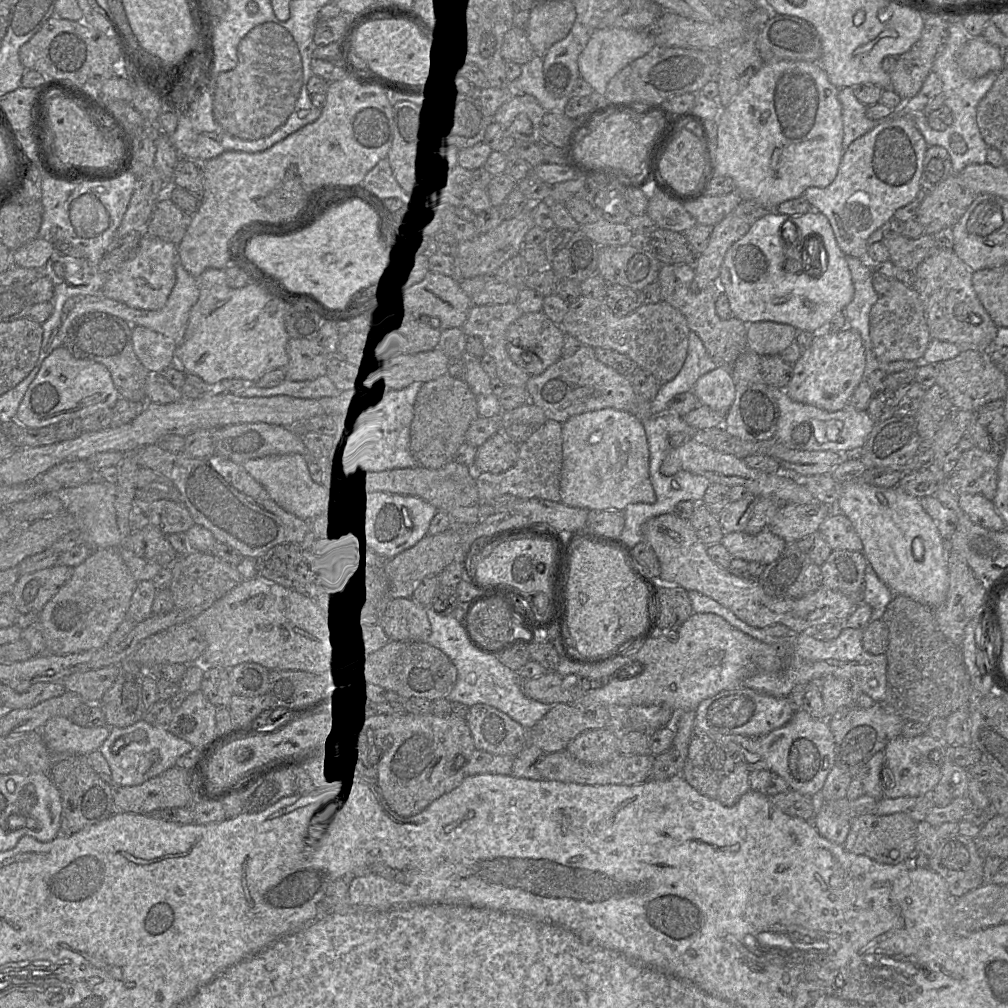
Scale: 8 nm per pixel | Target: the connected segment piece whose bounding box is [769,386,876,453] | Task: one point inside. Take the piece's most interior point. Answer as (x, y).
(804, 427)

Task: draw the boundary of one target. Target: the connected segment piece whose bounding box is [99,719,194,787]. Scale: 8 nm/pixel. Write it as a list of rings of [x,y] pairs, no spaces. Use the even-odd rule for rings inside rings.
[[[140,720],[125,728],[110,728],[110,734],[103,742],[99,751],[108,762],[112,785],[114,787],[137,786],[159,776],[166,770],[175,766],[176,761],[194,747],[174,736],[167,728],[160,728]],[[118,739],[125,741],[125,746],[113,753],[112,747]]]

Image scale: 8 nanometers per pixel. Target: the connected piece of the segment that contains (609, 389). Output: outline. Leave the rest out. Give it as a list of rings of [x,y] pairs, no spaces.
[[[581,346],[573,356],[561,358],[544,373],[530,377],[526,391],[529,403],[541,408],[548,420],[561,424],[575,415],[605,408],[626,411],[638,417],[638,395],[630,379],[600,362],[589,346]]]

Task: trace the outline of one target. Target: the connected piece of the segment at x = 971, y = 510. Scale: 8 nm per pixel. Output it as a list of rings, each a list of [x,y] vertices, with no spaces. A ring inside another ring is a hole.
[[[961,494],[958,495],[958,502],[973,523],[995,531],[1005,529],[1004,521],[993,501],[978,494]]]

